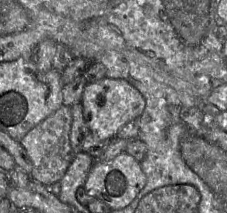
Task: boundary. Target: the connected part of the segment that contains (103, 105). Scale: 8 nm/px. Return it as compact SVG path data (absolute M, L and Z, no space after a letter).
M103 78L85 86L81 104L83 117L90 132L102 141L109 141L116 137L126 123L141 116L146 101L141 92L128 81L120 78Z

